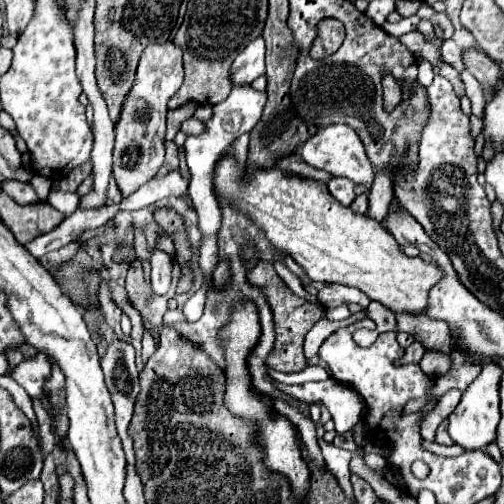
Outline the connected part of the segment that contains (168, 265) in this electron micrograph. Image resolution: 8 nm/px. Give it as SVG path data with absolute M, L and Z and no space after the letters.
M163 250L151 252L151 288L155 294L167 294L171 286L171 272L173 272L173 256Z

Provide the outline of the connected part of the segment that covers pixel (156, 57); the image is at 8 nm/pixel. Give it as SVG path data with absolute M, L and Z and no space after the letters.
M173 42L151 44L143 50L137 80L127 94L119 120L115 124L115 150L113 150L113 176L123 198L131 196L147 184L163 166L165 160L165 140L163 130L167 126L167 102L175 96L183 82L183 62L181 50Z

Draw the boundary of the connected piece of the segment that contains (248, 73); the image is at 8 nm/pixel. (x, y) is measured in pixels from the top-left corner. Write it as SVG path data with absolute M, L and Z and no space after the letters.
M255 38L235 58L231 66L231 78L233 84L239 84L239 82L253 82L261 74L265 74L265 40Z

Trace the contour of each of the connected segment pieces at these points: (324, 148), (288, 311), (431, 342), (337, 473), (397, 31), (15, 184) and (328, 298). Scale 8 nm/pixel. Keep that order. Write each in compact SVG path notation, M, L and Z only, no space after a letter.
M331 124L327 128L319 128L303 146L301 146L301 156L305 162L309 162L315 168L321 168L333 176L345 176L353 180L355 184L363 188L371 188L375 172L371 170L371 162L365 156L363 142L359 140L357 132L347 126L347 124Z
M259 262L251 272L249 272L249 280L257 286L263 288L273 314L275 314L275 326L277 326L277 342L275 342L275 350L271 352L271 356L266 359L267 365L273 370L284 373L299 372L307 366L307 358L303 354L303 340L305 340L305 328L311 328L319 318L321 318L321 306L311 304L299 296L295 296L285 282L277 276L275 268L271 262Z
M397 312L397 326L395 332L409 332L425 348L433 350L443 350L449 354L449 344L451 344L451 334L449 326L443 320L431 320L425 314L409 314L409 312Z
M311 404L311 418L317 422L317 440L319 440L319 446L321 446L321 452L323 452L323 458L327 462L327 468L329 472L335 476L335 480L339 482L343 494L355 502L355 496L353 494L353 487L351 485L351 470L349 470L349 462L353 458L353 454L359 454L363 456L365 450L363 446L357 446L357 452L349 452L349 450L337 448L333 444L327 444L323 440L325 430L320 423L321 409L318 404Z
M413 15L408 18L403 18L397 23L389 23L388 21L385 21L382 28L388 34L395 37L400 37L403 34L411 32L411 29L417 29L420 20L421 19L417 15Z
M3 180L1 182L1 190L11 196L15 202L19 204L29 204L29 202L37 202L37 194L33 190L31 184L23 184L19 180Z
M329 284L325 286L323 290L319 290L317 298L323 302L323 306L331 308L331 306L339 306L339 304L347 304L347 302L355 302L359 304L361 308L367 308L369 306L369 298L367 294L361 294L361 290L357 288L347 288L347 286L341 286L341 284Z

